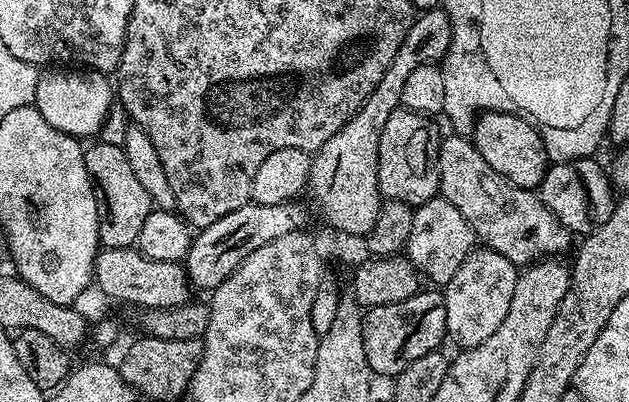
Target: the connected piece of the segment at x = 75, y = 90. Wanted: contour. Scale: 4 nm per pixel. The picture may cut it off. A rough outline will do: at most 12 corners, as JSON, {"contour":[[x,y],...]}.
{"contour":[[52,68],[34,105],[58,132],[88,140],[114,108],[99,72]]}

